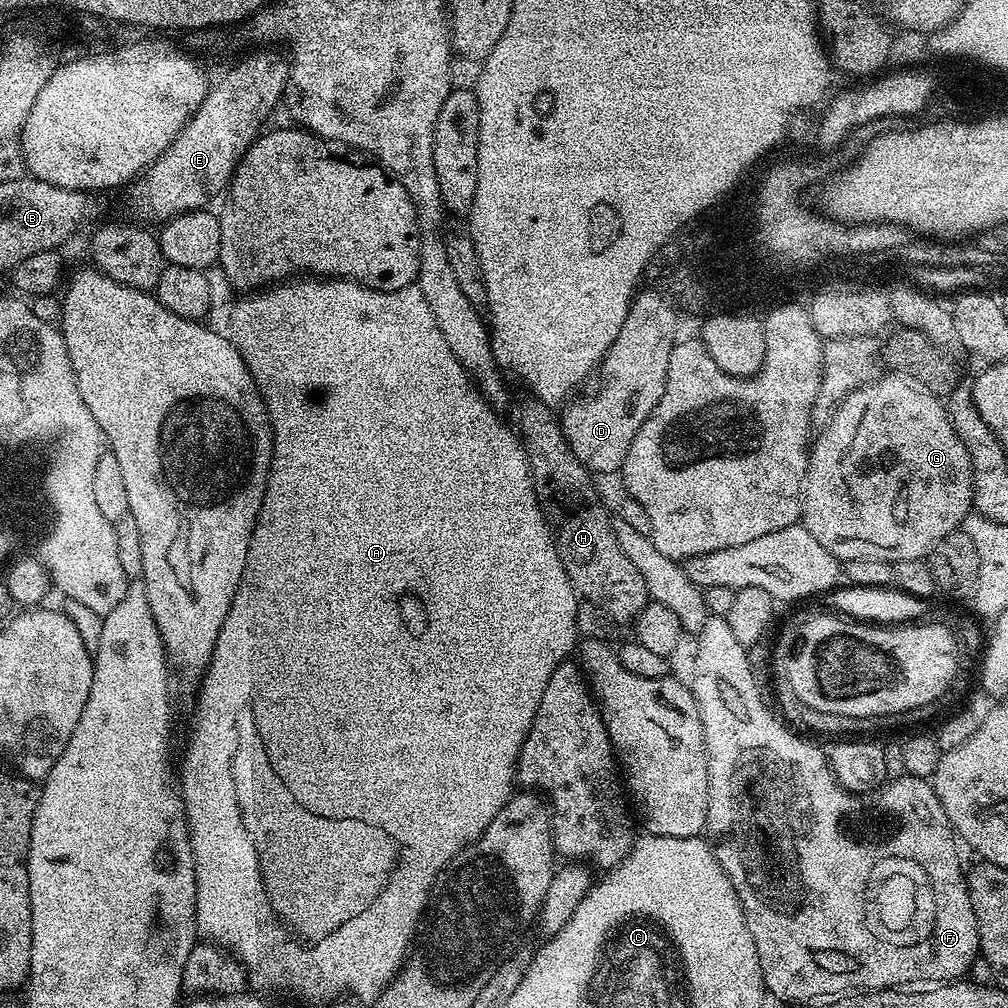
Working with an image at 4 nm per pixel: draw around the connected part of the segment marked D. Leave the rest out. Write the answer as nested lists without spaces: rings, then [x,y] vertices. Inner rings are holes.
[[[633,295],[632,304],[626,314],[626,322],[622,322],[622,330],[618,338],[610,346],[610,350],[600,361],[598,376],[604,381],[593,396],[584,396],[581,400],[573,399],[568,409],[562,412],[562,427],[564,437],[568,439],[570,450],[582,462],[589,473],[616,472],[624,466],[626,450],[630,450],[630,442],[634,442],[634,434],[646,422],[646,418],[658,406],[658,398],[662,398],[662,390],[668,381],[670,366],[670,350],[676,343],[672,334],[672,313],[665,307],[663,300],[656,296]]]

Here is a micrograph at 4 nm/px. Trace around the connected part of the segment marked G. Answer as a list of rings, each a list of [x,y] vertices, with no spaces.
[[[903,374],[881,375],[870,384],[855,388],[845,400],[836,405],[827,424],[819,429],[820,437],[813,439],[808,454],[808,473],[804,479],[802,497],[802,525],[838,561],[887,560],[897,562],[906,559],[925,559],[932,549],[942,542],[948,534],[963,525],[968,513],[973,511],[972,503],[972,463],[966,446],[958,438],[948,417],[948,409],[941,397],[932,395],[927,388],[920,387],[915,380]]]

